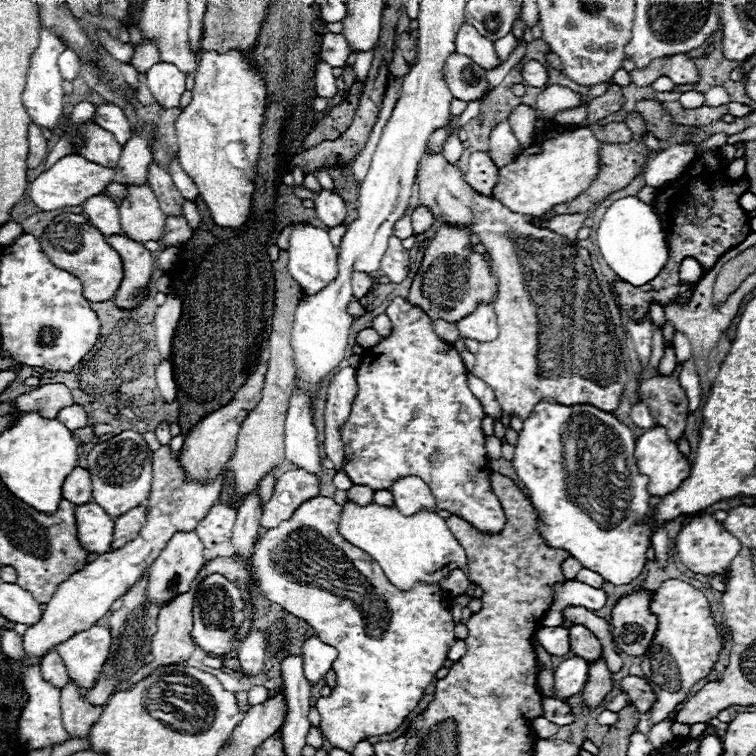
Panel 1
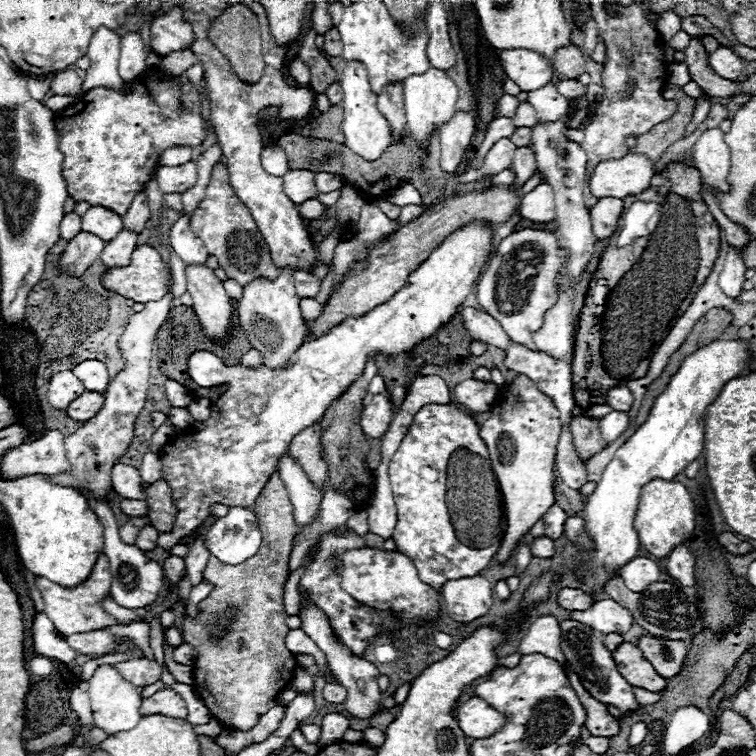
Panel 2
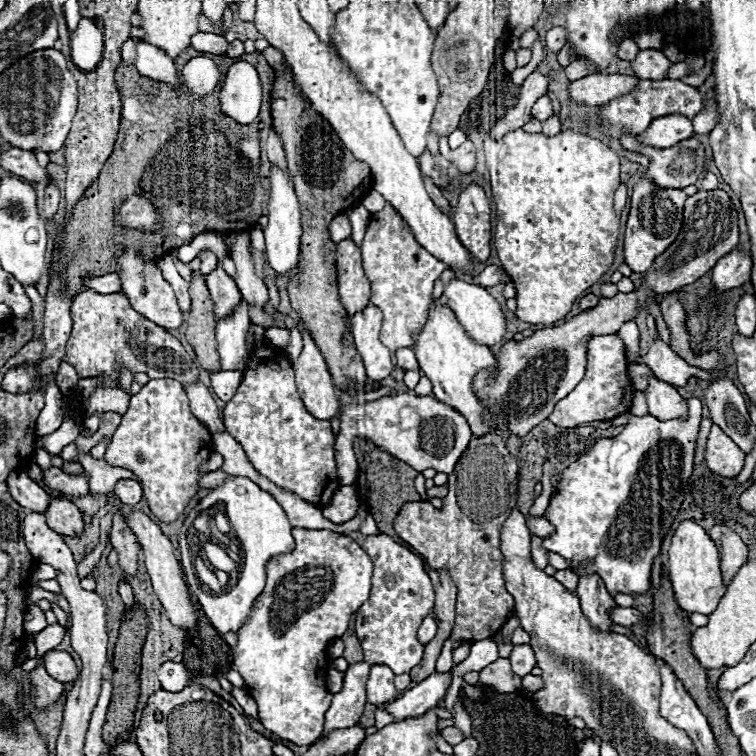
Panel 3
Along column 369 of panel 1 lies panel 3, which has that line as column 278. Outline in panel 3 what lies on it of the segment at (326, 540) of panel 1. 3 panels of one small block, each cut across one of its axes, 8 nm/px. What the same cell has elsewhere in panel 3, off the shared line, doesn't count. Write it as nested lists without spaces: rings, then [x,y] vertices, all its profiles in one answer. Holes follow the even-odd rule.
[[[292,528],[292,536],[296,540],[296,546],[292,552],[288,554],[280,554],[268,560],[266,564],[266,588],[264,592],[258,596],[258,600],[252,606],[250,612],[250,620],[246,622],[246,626],[242,626],[242,630],[238,630],[238,644],[234,648],[234,670],[240,672],[240,676],[246,680],[246,686],[250,688],[252,698],[258,704],[258,716],[260,722],[264,724],[266,730],[270,730],[272,734],[276,734],[282,740],[294,742],[298,746],[310,746],[310,742],[314,742],[322,730],[324,730],[324,714],[330,708],[330,700],[332,694],[326,688],[326,648],[328,642],[332,642],[334,638],[340,638],[346,630],[348,630],[348,622],[350,616],[358,610],[358,606],[362,606],[362,602],[366,602],[366,598],[370,596],[370,578],[372,578],[372,560],[370,556],[348,536],[332,532],[332,530],[308,530],[308,528]]]

